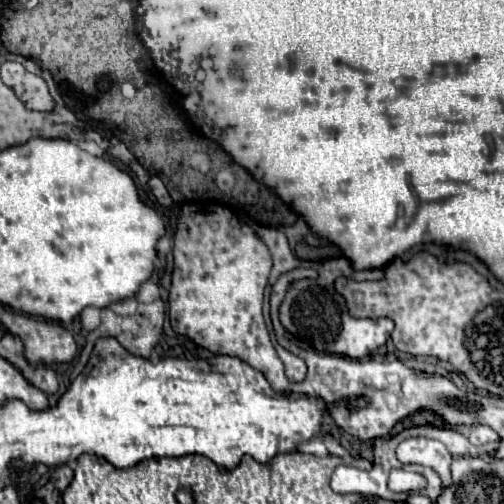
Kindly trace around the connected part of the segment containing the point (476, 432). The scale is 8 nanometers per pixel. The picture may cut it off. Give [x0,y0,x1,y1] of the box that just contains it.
[469,424,499,446]

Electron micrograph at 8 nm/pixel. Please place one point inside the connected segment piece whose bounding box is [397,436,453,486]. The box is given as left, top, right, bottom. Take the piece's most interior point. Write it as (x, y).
(416, 450)

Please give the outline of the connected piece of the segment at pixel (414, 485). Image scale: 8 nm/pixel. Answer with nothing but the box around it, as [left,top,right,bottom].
[389,470,427,492]

